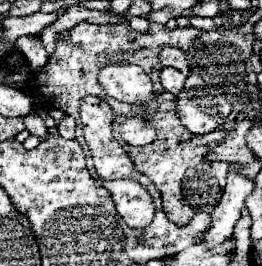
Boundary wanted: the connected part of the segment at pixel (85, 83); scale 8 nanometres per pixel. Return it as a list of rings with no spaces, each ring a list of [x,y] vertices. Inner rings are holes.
[[[78,23],[76,27],[68,29],[68,39],[56,39],[56,49],[50,55],[48,63],[32,73],[34,77],[22,87],[26,93],[34,95],[34,101],[46,101],[46,109],[56,109],[64,115],[70,115],[78,119],[78,101],[86,95],[98,95],[106,99],[102,85],[98,83],[98,73],[106,63],[132,63],[140,65],[152,79],[160,77],[162,63],[158,59],[158,53],[164,47],[178,47],[182,51],[188,51],[194,43],[194,39],[200,35],[200,29],[194,27],[178,27],[178,29],[166,29],[164,25],[150,25],[148,33],[140,33],[130,29],[128,23],[118,25],[92,25],[92,23]]]

